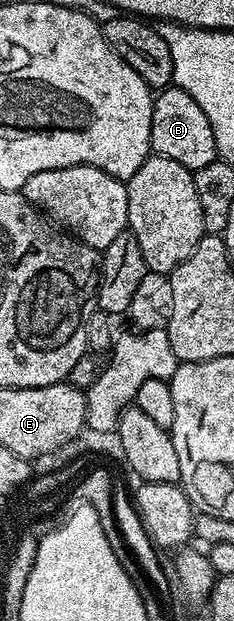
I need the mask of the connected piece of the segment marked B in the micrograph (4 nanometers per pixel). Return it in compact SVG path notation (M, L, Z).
M169 85L155 96L152 104L152 124L150 125L150 141L152 151L162 157L170 157L170 161L178 161L186 170L195 173L218 159L216 146L214 145L214 129L210 129L210 121L206 121L206 113L198 109L198 101L190 97L178 86Z

